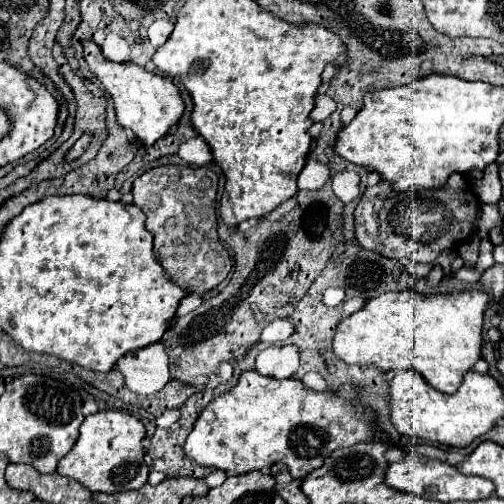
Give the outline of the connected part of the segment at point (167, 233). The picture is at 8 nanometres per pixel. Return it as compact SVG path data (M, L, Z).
M163 165L149 169L133 183L133 203L145 213L147 231L153 235L153 253L159 265L165 269L165 275L185 289L187 293L205 295L217 287L227 273L231 271L231 257L223 243L217 239L217 215L215 215L215 197L217 197L217 179L209 167L191 167L191 165Z

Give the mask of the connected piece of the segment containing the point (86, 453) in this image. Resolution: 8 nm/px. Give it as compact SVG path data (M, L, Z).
M123 411L93 413L85 417L79 429L79 439L73 449L59 461L57 473L79 481L91 493L121 493L139 489L147 483L149 475L149 465L143 459L143 437L145 427L133 415L127 415Z

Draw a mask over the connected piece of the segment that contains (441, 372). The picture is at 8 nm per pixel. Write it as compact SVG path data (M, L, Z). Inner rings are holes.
M415 289L387 291L369 299L363 309L339 321L333 337L335 355L347 365L373 365L381 371L413 369L441 393L455 393L463 375L481 357L481 325L489 297L481 291L465 291L455 295L419 295Z

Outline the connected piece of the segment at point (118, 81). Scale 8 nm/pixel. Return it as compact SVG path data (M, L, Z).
M83 41L83 53L89 71L101 81L101 85L115 103L117 123L123 129L131 131L145 147L151 147L159 137L167 133L169 127L173 127L179 121L185 105L181 101L179 89L169 79L149 73L133 63L111 63L109 59L103 57L99 45L93 41Z

